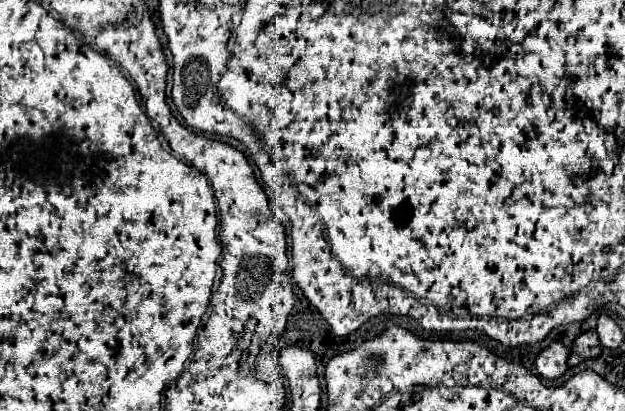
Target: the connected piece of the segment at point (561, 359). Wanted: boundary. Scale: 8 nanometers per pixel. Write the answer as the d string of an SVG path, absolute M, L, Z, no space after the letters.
M552 341L548 347L544 347L536 357L536 369L546 379L556 379L566 371L566 357L568 347L562 341Z

